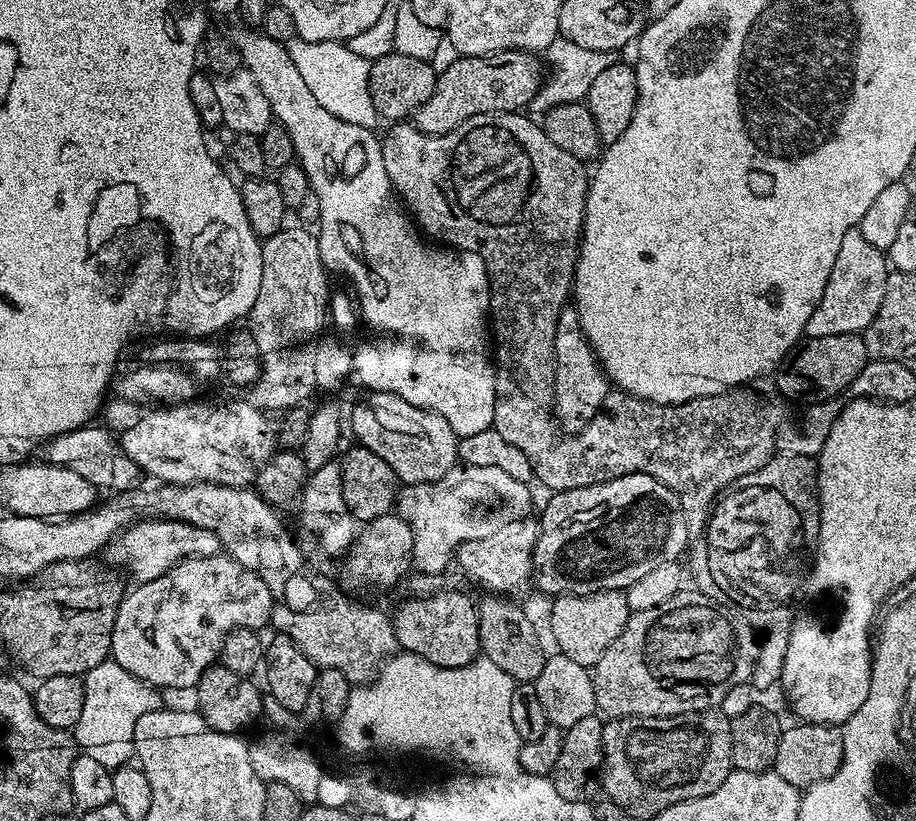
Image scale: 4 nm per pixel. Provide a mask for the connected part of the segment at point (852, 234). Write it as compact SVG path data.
M859 227L846 230L838 246L838 258L834 258L834 270L830 270L826 290L822 290L822 298L818 306L814 306L814 314L810 314L810 322L806 322L805 333L821 340L829 334L864 333L870 322L874 322L878 306L882 306L889 271L885 253L866 242Z

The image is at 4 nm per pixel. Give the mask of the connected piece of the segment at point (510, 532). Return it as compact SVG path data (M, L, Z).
M525 518L515 520L514 522L506 522L506 526L498 526L498 530L494 530L494 534L490 534L486 538L478 538L466 542L462 549L464 555L464 572L472 580L477 580L482 587L488 588L489 593L503 594L508 598L520 598L527 588L530 588L530 569L532 566L532 551L536 545L536 539L540 533L540 525L535 519Z

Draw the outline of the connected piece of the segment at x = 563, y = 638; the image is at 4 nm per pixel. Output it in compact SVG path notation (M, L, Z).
M623 591L595 592L589 596L558 596L551 601L552 613L548 616L548 624L552 627L552 640L558 652L591 669L606 654L610 642L622 634L626 626L630 609Z

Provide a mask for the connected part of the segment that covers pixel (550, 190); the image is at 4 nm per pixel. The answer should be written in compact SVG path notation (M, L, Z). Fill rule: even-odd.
M487 112L478 114L462 126L450 130L450 134L431 136L416 128L412 122L396 122L391 125L388 133L383 133L380 141L382 162L386 162L386 174L392 183L392 191L402 201L403 207L410 213L411 219L418 225L419 231L425 237L439 242L441 245L455 248L461 252L473 252L482 258L488 268L488 285L490 286L490 332L494 337L494 363L496 366L496 397L494 398L494 418L492 427L506 442L510 442L530 458L533 470L539 469L544 460L544 420L553 420L556 407L554 406L554 380L548 380L548 408L544 408L544 360L554 360L554 342L561 335L560 315L564 312L564 303L569 303L574 292L576 279L576 258L580 250L580 238L584 231L584 207L588 197L590 172L585 161L574 158L574 154L566 154L544 132L539 123L520 112Z

